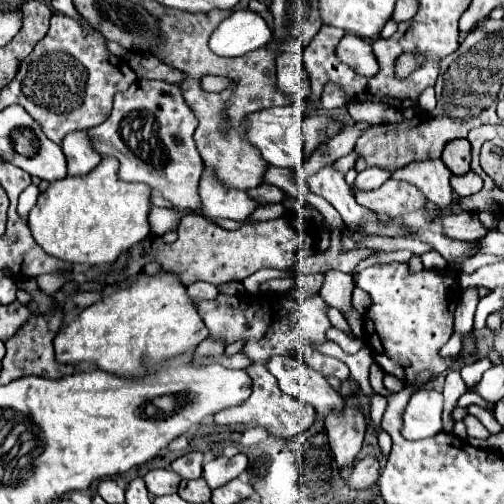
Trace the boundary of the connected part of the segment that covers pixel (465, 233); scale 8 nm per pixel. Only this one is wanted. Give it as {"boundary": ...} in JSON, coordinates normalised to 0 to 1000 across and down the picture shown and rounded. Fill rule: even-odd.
{"boundary":[[[877,423],[873,431],[873,446],[877,446],[877,462],[893,474],[913,474],[913,478],[937,478],[948,466],[956,466],[956,458],[968,458],[952,438],[948,427],[940,423],[909,423],[909,427],[889,427]]]}

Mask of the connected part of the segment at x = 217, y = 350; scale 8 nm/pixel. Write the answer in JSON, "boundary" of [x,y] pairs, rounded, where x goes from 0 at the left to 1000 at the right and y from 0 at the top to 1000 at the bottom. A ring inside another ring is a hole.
{"boundary":[[[409,673],[409,677],[401,677],[389,692],[385,692],[385,700],[381,704],[393,704],[393,708],[429,708],[429,704],[440,704],[440,696],[444,696],[444,681],[421,681],[421,673]]]}

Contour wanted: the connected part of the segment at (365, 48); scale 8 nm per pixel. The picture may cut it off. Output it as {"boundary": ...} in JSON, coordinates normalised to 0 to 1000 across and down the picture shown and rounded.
{"boundary":[[[687,65],[667,93],[667,113],[675,125],[702,137],[710,149],[734,153],[734,149],[750,145],[750,125],[738,105],[738,93],[718,73]]]}

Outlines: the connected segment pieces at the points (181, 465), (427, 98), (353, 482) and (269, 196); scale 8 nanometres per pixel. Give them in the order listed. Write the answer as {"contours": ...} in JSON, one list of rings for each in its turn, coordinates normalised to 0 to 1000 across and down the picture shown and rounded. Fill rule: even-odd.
{"contours":[[[[377,895],[349,915],[341,915],[341,935],[361,950],[393,950],[401,942],[401,899]]],[[[849,173],[837,188],[833,188],[833,200],[829,200],[829,212],[837,220],[857,220],[865,212],[865,192],[861,192],[861,173]]],[[[722,907],[718,915],[710,915],[698,931],[698,942],[690,950],[690,966],[698,974],[714,974],[714,970],[730,970],[750,954],[754,938],[750,938],[750,915],[738,907]]],[[[520,363],[520,367],[512,367],[512,371],[504,371],[504,375],[492,375],[488,379],[512,407],[528,407],[528,403],[556,403],[560,395],[563,395],[563,379],[556,379],[552,371],[544,371],[544,367],[532,367],[532,363]]]]}

